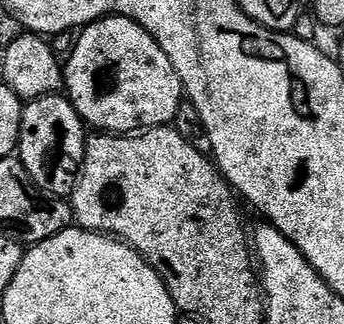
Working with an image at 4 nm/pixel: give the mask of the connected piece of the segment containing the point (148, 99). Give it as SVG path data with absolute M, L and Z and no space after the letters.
M104 16L88 25L78 36L81 37L78 38L73 53L69 60L67 56L63 64L64 91L90 129L100 130L105 134L137 134L142 130L164 128L174 123L173 119L181 108L181 100L183 104L181 79L175 66L171 66L171 58L163 54L159 42L155 42L155 38L151 38L151 34L143 30L143 26L126 16Z

